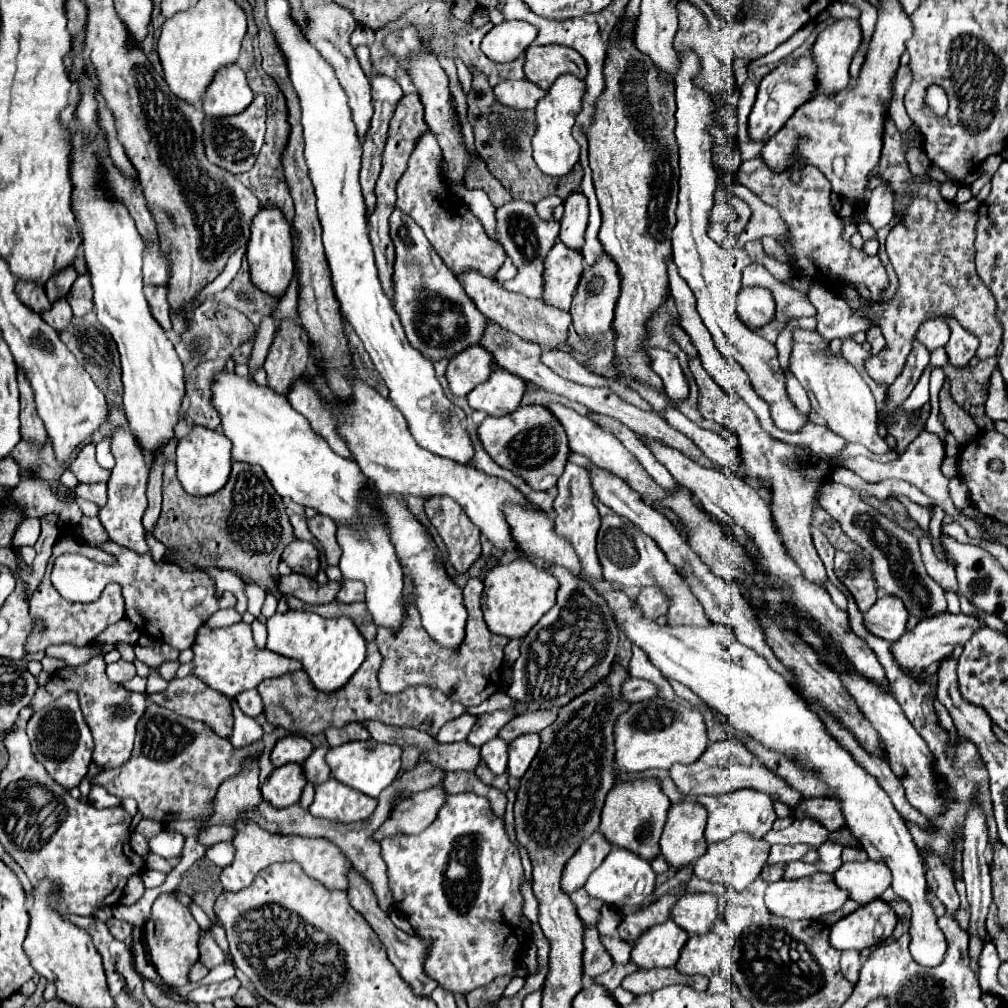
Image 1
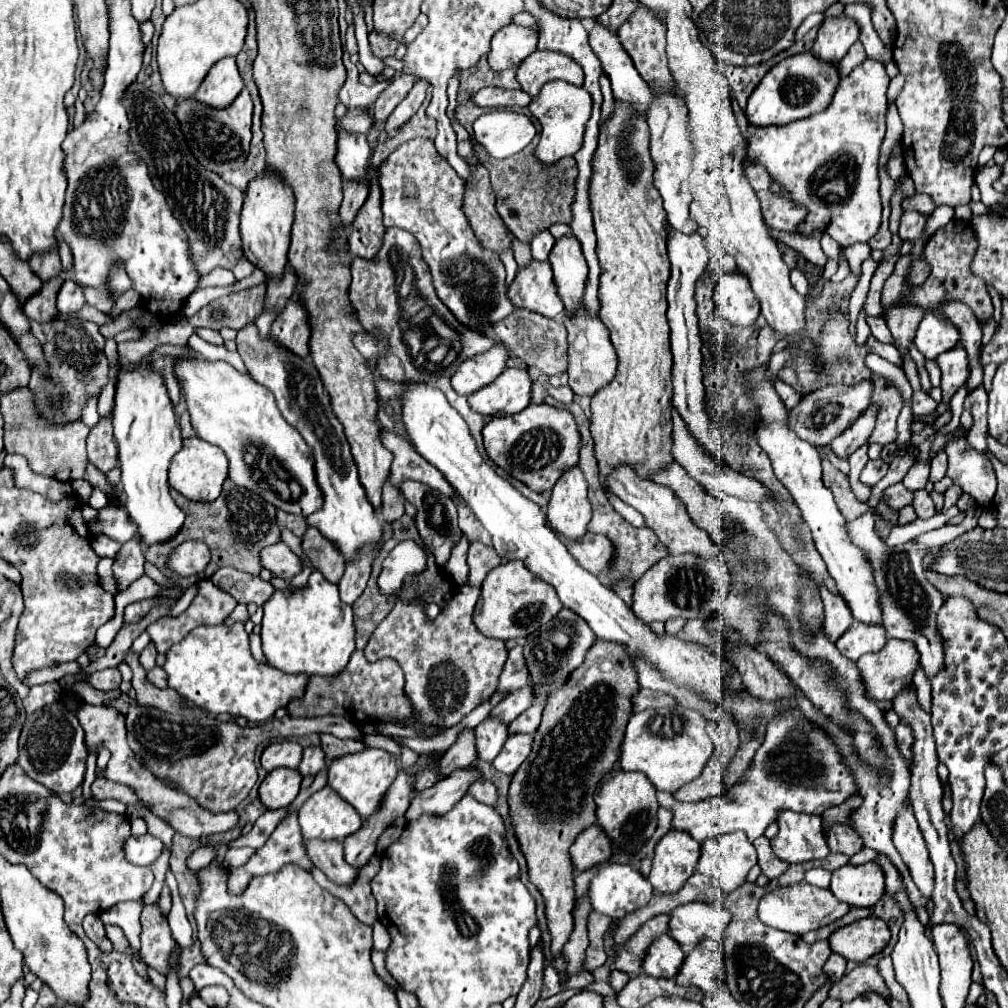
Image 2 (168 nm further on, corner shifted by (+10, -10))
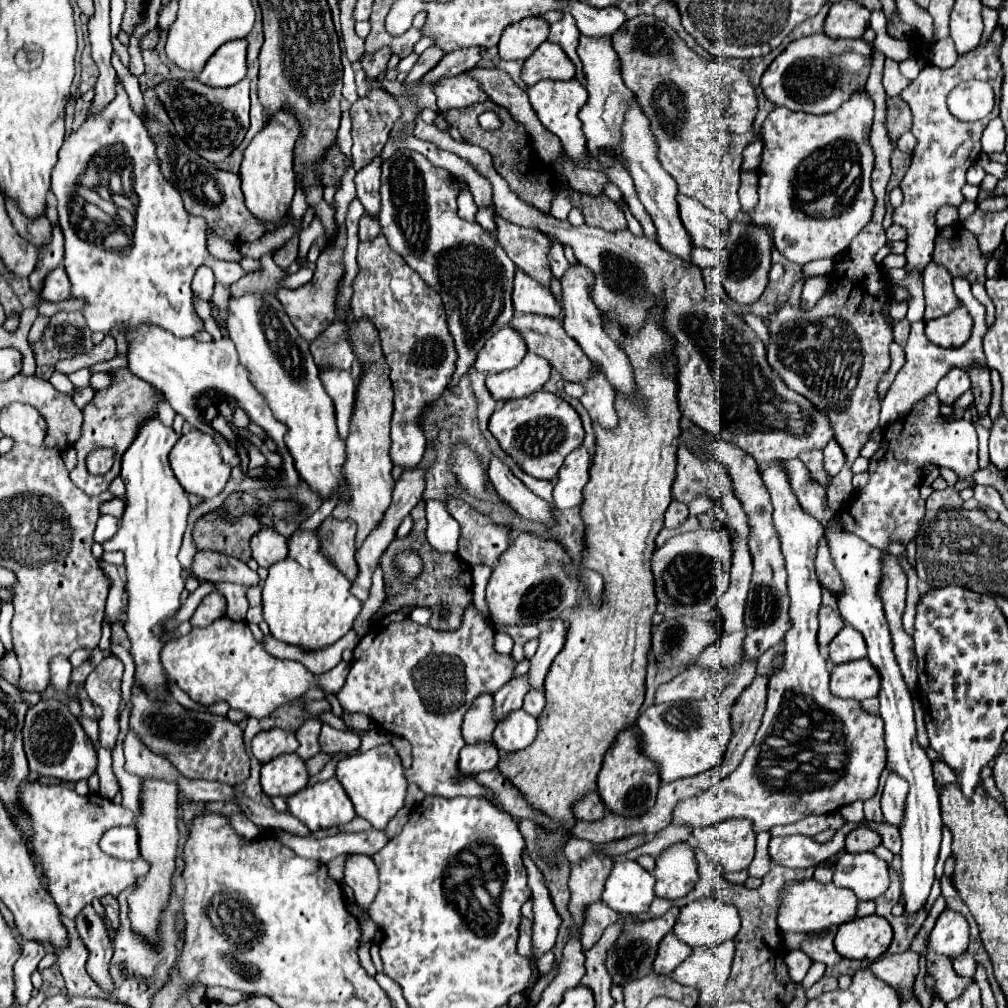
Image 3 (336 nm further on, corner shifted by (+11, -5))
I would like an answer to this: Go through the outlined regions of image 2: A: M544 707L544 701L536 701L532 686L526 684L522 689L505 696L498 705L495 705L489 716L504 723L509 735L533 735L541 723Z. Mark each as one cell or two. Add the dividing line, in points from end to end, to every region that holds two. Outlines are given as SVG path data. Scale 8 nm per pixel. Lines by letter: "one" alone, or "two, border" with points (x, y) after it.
A: two, border (536, 701), (521, 713), (506, 725)

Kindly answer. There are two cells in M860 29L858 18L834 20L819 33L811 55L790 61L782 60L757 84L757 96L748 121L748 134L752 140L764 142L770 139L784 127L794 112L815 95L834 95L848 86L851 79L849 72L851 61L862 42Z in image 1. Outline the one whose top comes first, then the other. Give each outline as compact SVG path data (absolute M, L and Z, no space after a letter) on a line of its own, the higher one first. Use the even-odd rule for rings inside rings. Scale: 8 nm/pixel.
M843 18L834 20L819 33L811 51L811 56L817 65L818 86L815 95L834 95L848 86L851 79L849 72L851 61L862 42L860 29L858 18Z
M811 55L790 61L782 60L757 84L757 96L748 121L748 134L751 139L762 142L770 139L784 127L794 112L815 97L817 86L817 65Z

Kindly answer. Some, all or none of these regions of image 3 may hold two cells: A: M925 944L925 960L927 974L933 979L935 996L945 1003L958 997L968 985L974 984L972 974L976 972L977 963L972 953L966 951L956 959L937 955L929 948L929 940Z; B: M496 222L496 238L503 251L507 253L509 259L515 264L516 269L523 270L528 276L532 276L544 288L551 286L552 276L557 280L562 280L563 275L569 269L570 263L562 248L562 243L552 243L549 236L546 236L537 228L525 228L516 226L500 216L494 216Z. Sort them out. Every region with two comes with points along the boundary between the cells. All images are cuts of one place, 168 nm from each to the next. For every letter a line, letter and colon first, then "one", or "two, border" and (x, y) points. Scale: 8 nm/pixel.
A: two, border (952, 959), (951, 967), (958, 974), (970, 976)
B: two, border (552, 243), (547, 254), (552, 275)

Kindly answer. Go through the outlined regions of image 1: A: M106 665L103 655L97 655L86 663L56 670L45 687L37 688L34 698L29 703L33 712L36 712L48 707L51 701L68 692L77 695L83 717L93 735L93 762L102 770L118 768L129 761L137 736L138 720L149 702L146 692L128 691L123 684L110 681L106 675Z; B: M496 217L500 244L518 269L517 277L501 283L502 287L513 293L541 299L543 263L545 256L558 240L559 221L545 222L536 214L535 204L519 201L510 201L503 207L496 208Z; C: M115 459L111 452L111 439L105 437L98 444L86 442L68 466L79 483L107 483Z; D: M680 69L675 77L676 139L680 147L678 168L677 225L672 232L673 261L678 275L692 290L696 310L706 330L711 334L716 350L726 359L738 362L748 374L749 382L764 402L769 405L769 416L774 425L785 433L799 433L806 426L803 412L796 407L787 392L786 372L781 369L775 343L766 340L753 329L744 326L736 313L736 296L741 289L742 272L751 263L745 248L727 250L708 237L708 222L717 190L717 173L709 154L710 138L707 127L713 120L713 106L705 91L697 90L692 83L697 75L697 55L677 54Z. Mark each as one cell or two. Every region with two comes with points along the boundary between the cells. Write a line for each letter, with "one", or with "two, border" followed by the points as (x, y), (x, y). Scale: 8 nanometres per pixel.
A: one
B: one
C: two, border (95, 445), (96, 461), (110, 471)
D: one

